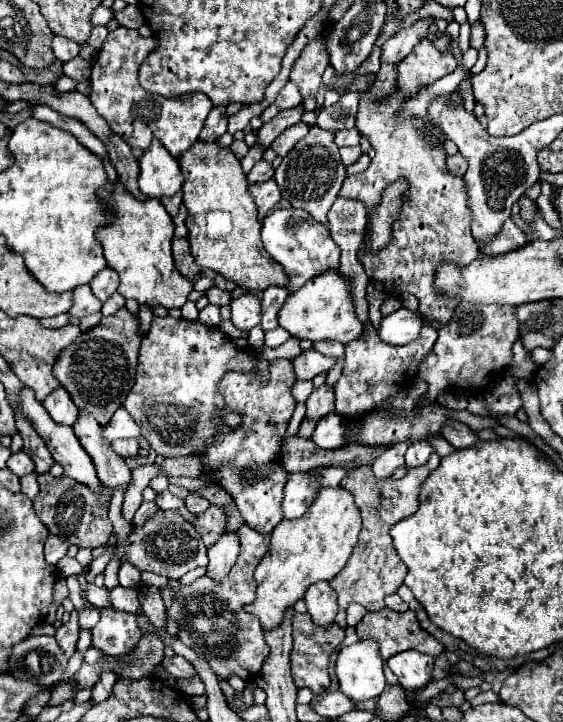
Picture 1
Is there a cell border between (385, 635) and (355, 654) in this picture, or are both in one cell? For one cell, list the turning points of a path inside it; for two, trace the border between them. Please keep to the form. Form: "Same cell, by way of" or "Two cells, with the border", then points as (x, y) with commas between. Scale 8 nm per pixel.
Two cells, with the border (360, 640), (371, 638), (376, 639), (376, 641), (379, 643), (380, 655), (382, 656), (382, 659), (385, 662)

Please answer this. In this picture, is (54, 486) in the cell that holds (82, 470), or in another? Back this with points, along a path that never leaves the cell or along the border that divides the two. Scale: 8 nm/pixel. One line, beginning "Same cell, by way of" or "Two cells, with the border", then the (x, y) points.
Two cells, with the border (64, 474), (91, 487), (93, 490), (100, 490), (103, 486)

